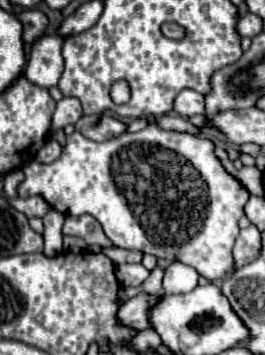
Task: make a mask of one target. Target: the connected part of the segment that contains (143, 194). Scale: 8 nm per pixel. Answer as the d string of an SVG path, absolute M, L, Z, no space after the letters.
M149 121L145 129L137 131L137 133L125 133L121 137L115 137L115 139L109 139L109 141L91 141L91 139L85 139L81 133L71 133L67 137L67 145L63 149L63 155L55 161L55 163L49 163L49 165L43 165L35 159L27 161L23 165L23 171L25 171L25 181L19 185L19 197L29 197L29 195L41 195L53 209L57 209L59 213L65 213L65 215L83 215L83 213L89 213L93 215L101 225L103 225L103 231L105 235L109 237L109 241L115 245L115 247L121 247L121 249L133 249L133 251L141 251L141 253L151 253L155 257L161 257L161 259L167 259L169 263L171 261L181 261L181 263L187 263L191 265L201 277L205 277L207 281L219 281L223 279L227 273L233 271L233 255L231 255L231 249L233 249L233 243L235 243L235 237L239 235L239 219L243 217L243 207L245 203L249 201L249 191L233 177L229 175L221 161L215 157L215 145L211 139L205 139L205 137L197 137L197 135L191 135L191 133L179 133L179 131L167 131L167 129L161 129L157 121Z

